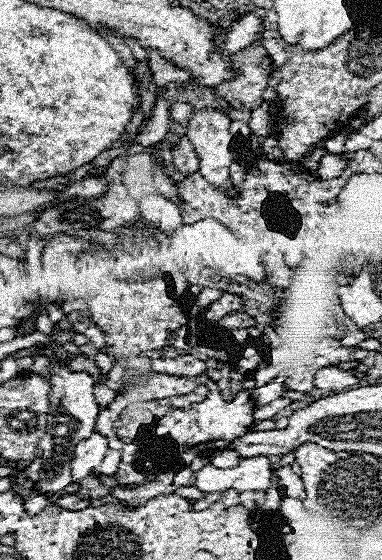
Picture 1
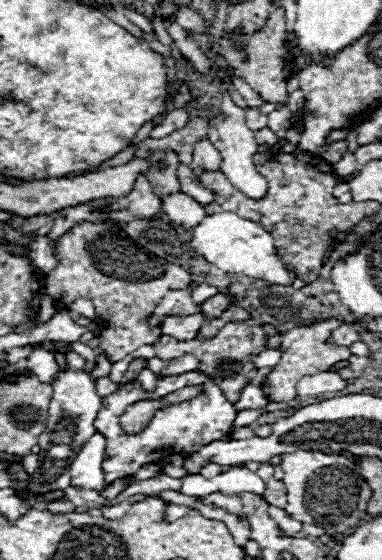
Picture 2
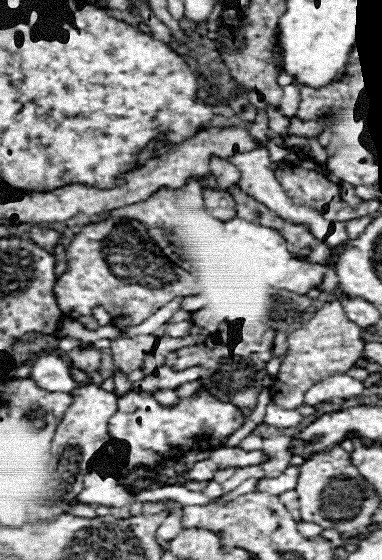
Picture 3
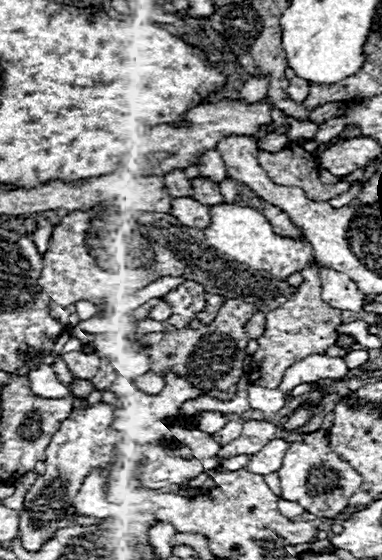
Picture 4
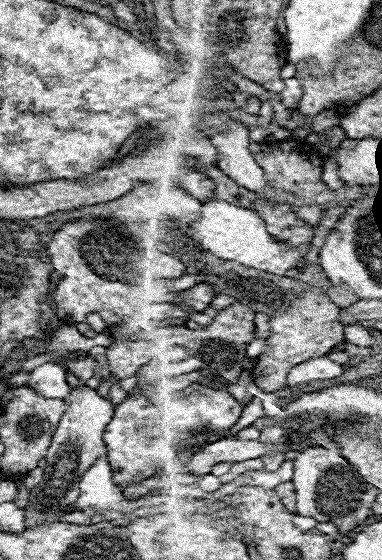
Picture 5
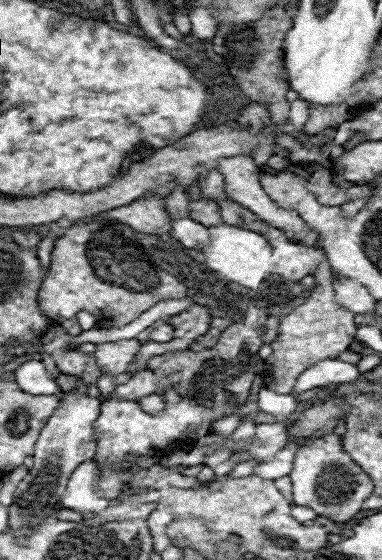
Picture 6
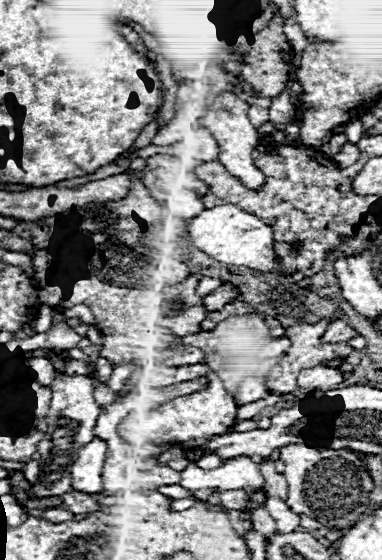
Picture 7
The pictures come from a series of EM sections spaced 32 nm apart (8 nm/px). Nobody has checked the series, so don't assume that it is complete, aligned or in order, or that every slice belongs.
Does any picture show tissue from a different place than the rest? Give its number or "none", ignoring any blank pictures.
none

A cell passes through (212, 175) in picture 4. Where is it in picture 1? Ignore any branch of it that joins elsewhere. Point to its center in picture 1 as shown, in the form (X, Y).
(186, 161)

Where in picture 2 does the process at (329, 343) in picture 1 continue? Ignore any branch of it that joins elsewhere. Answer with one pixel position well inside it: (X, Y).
(345, 336)

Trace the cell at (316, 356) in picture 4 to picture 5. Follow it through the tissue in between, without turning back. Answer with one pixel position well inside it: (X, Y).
(321, 369)

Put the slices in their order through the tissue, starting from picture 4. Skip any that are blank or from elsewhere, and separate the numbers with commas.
4, 6, 3, 5, 2, 7, 1

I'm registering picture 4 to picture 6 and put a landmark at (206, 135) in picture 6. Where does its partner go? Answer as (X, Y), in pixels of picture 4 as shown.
(204, 112)

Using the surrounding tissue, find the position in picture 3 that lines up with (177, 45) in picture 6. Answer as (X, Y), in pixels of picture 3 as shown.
(170, 31)

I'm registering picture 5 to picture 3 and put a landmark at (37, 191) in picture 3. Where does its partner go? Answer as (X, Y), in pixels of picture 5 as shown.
(17, 188)

